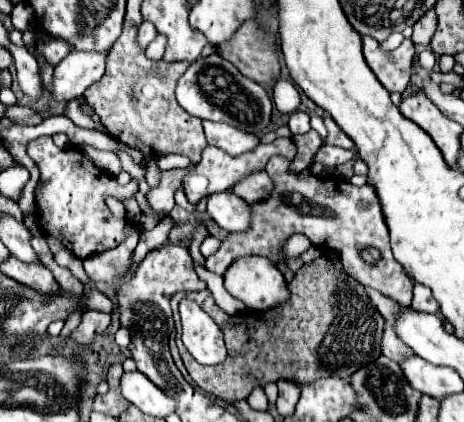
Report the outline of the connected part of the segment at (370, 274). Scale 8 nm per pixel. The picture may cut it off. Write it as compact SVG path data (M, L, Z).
M281 155L271 157L265 171L273 181L273 191L263 201L251 205L249 229L227 233L219 251L205 259L205 267L209 271L223 275L235 259L247 255L269 257L273 259L273 263L277 263L279 245L283 245L283 241L287 241L291 233L301 231L311 239L313 245L333 249L343 261L345 271L361 285L373 287L379 293L399 301L401 305L411 305L413 281L405 275L403 267L391 253L379 199L369 185L355 187L343 177L301 177L299 173L291 171L291 161Z

